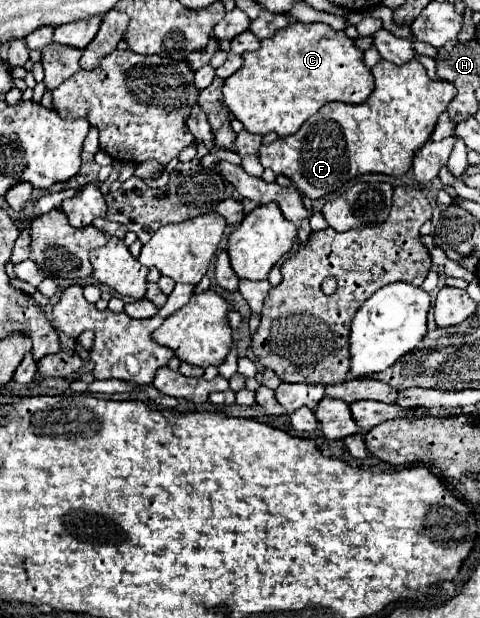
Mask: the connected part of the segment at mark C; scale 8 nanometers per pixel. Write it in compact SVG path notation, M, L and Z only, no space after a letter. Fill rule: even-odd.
M292 23L284 33L276 33L270 39L264 39L258 51L244 53L244 65L232 77L224 81L222 93L224 103L234 113L234 117L244 125L246 131L266 135L276 133L280 137L292 135L300 125L314 115L328 101L342 103L362 103L374 89L374 77L370 69L362 63L362 51L356 49L354 41L346 37L344 31L336 31L326 23Z

